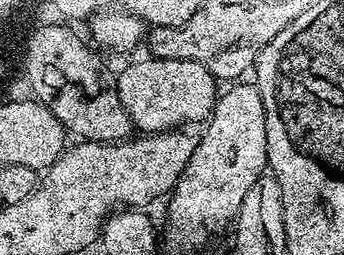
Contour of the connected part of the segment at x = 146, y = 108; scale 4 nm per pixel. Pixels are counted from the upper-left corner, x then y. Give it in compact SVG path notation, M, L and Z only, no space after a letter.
M145 56L139 62L126 66L118 74L118 99L133 120L135 127L142 132L166 132L171 128L182 128L185 122L205 123L210 115L214 113L216 101L216 79L210 75L208 68L196 64L192 60L168 60L167 58L156 58Z

